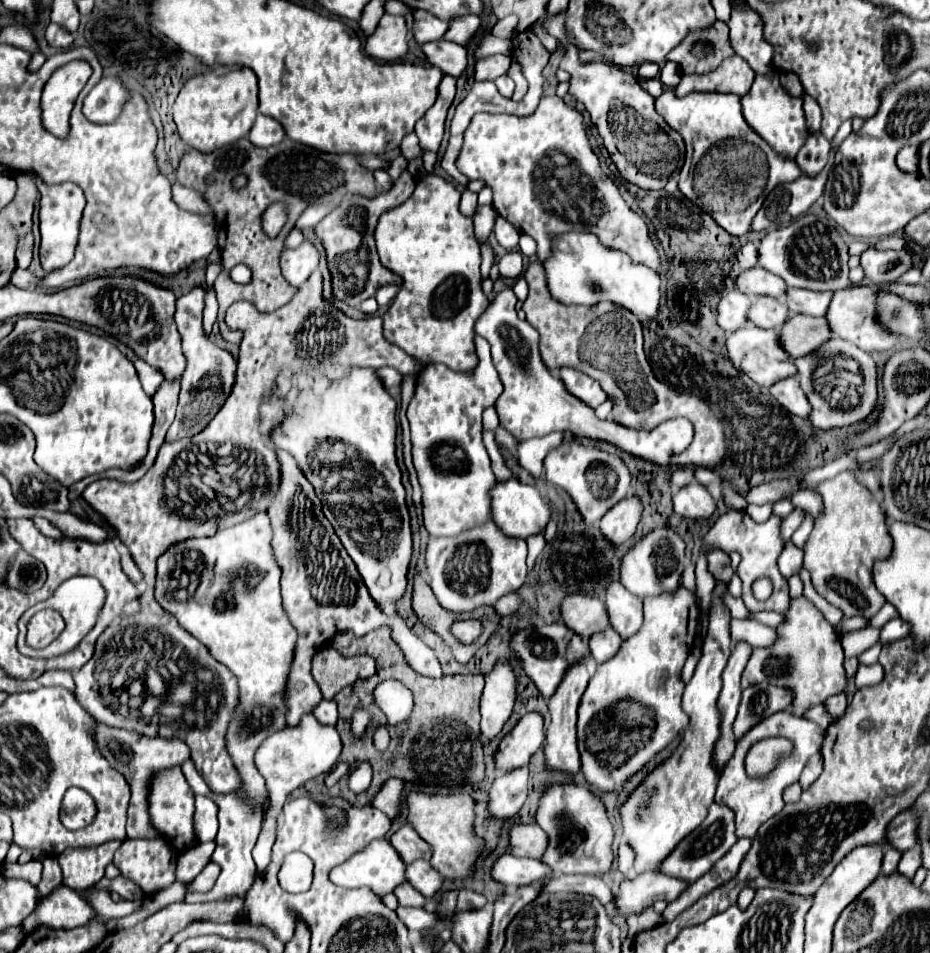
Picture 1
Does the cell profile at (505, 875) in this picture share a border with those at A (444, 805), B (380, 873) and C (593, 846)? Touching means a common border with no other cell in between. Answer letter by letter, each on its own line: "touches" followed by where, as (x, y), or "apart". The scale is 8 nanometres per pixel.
A: apart
B: apart
C: touches (547, 866)

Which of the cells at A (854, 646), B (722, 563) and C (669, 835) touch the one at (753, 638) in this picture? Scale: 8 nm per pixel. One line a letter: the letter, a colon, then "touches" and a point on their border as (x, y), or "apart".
A: apart
B: apart
C: touches (728, 632)

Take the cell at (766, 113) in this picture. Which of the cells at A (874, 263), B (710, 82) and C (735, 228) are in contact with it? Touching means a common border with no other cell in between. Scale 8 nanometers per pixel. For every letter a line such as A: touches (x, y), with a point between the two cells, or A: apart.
A: apart
B: touches (750, 87)
C: touches (767, 142)

